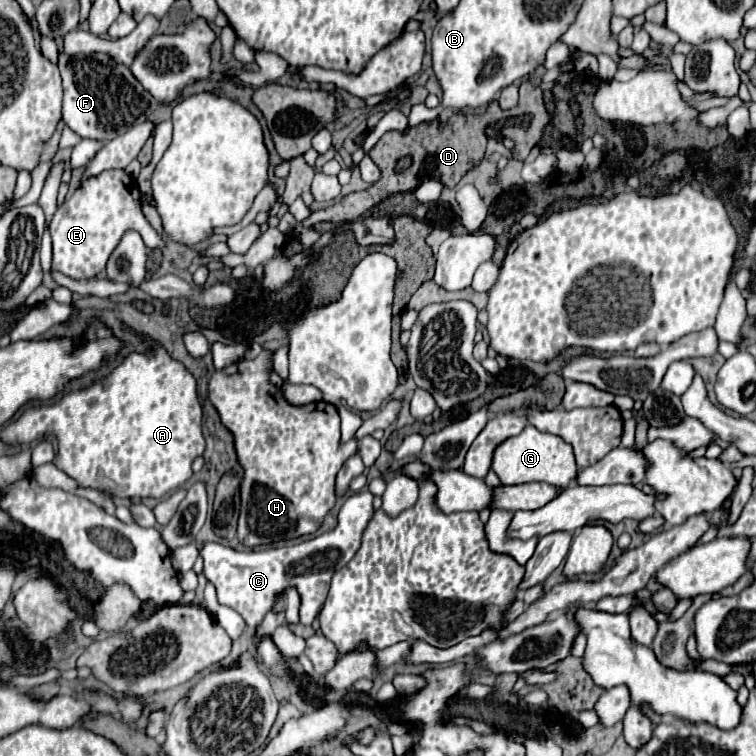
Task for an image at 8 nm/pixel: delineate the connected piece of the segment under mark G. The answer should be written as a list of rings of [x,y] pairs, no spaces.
[[[526,426],[518,436],[508,438],[494,450],[492,470],[498,474],[504,486],[516,486],[526,482],[546,482],[560,490],[568,488],[570,482],[578,476],[578,466],[574,462],[572,446],[554,434],[536,430],[534,426]]]

